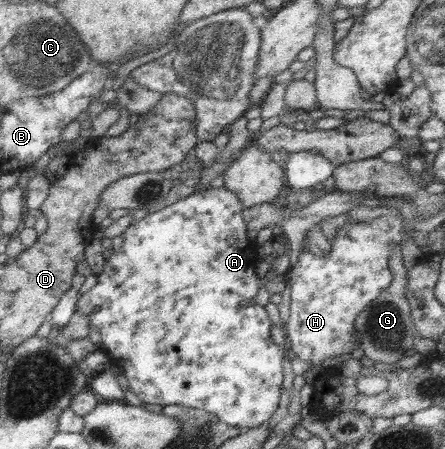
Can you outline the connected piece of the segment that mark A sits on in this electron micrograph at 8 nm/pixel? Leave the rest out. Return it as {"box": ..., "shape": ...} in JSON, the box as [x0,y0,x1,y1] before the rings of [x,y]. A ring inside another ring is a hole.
{"box":[76,188,287,431],"shape":[[[206,188],[203,191],[179,199],[176,203],[161,209],[160,211],[147,214],[140,220],[135,220],[122,233],[123,243],[121,248],[112,251],[112,256],[103,261],[103,268],[97,274],[97,280],[90,290],[79,294],[76,301],[76,311],[84,313],[89,318],[90,327],[99,329],[101,349],[107,355],[110,365],[123,370],[123,375],[128,383],[128,391],[135,394],[139,401],[146,405],[179,405],[184,410],[192,408],[203,410],[219,421],[230,426],[235,426],[241,431],[259,427],[269,420],[279,402],[279,389],[281,386],[282,357],[287,353],[286,347],[273,343],[269,337],[269,318],[263,306],[252,302],[259,289],[255,269],[257,265],[255,242],[249,240],[247,228],[241,212],[243,207],[233,192],[222,188]]]}

